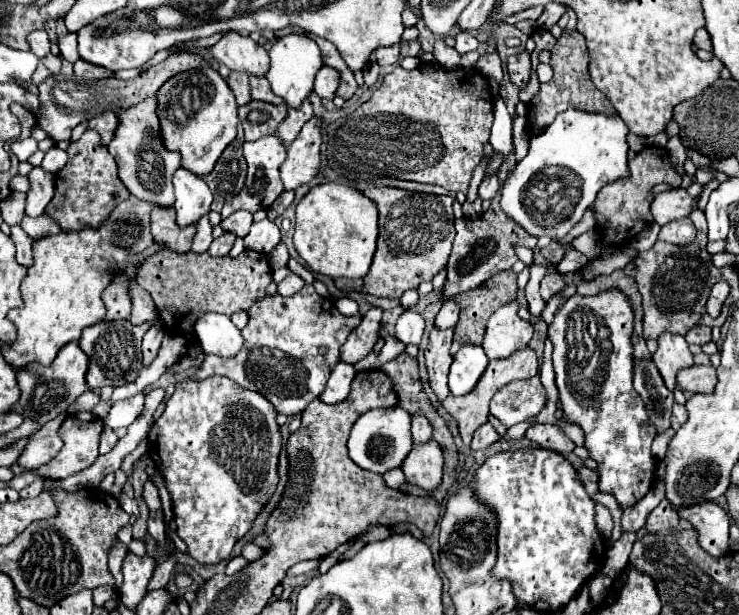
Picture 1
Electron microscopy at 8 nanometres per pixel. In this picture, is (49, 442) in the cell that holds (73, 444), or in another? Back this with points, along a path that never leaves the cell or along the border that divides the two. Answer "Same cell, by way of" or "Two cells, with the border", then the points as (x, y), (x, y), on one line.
Two cells, with the border (35, 471), (50, 463), (63, 447), (63, 441), (60, 439), (58, 429), (64, 422), (67, 414)

